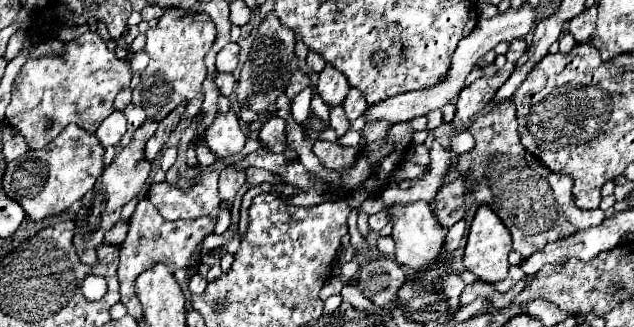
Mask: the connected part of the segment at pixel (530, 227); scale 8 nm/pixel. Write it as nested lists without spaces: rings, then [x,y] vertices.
[[[512,101],[502,103],[502,107],[494,107],[486,115],[480,115],[468,131],[474,135],[476,147],[470,153],[460,155],[458,169],[464,175],[470,175],[476,183],[474,191],[466,195],[466,207],[470,207],[474,201],[480,205],[490,205],[510,229],[514,251],[518,251],[524,259],[536,251],[542,251],[548,243],[560,241],[586,227],[600,225],[606,219],[604,211],[600,209],[578,209],[572,197],[574,181],[568,175],[558,175],[542,167],[538,159],[534,159],[534,155],[522,147]]]

